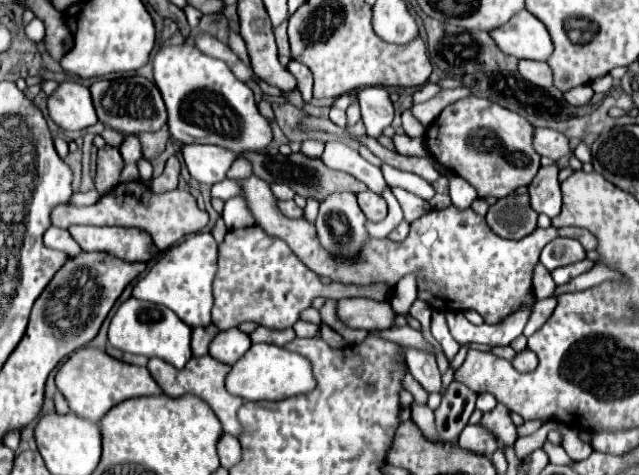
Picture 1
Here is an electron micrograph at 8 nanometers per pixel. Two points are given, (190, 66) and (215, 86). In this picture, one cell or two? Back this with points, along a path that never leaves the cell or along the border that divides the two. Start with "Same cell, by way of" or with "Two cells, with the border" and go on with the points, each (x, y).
Same cell, by way of (202, 80)

